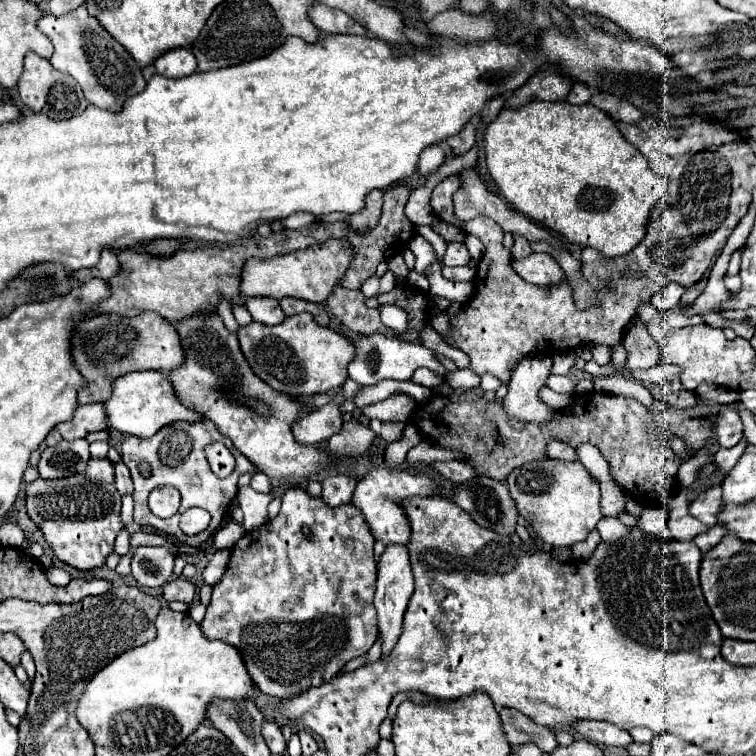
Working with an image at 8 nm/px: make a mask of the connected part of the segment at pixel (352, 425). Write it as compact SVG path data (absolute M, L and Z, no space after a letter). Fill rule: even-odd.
M353 418L353 420L345 422L337 434L333 434L329 438L329 454L335 458L359 456L371 446L373 438L375 438L375 434L365 424L361 424L359 420Z

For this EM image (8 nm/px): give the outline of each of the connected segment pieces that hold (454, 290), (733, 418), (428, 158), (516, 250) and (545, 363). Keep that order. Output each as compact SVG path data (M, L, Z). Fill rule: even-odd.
M435 262L429 266L427 270L427 280L429 280L429 292L433 292L435 296L441 296L449 302L459 302L459 304L467 304L473 294L475 294L475 284L473 282L453 282L453 280L445 280L441 274L441 262Z
M719 404L719 412L715 414L715 436L719 446L731 448L741 440L743 424L737 410L731 404Z
M435 144L427 146L421 152L421 156L419 156L419 170L421 170L421 174L427 176L429 172L437 170L443 164L443 160L445 160L445 152L439 146L435 146Z
M515 236L515 244L513 244L513 248L511 248L511 254L513 254L513 258L517 260L521 260L521 258L525 258L527 254L531 256L533 254L533 248L531 248L531 244L527 242L527 240L523 240L523 236Z
M527 356L517 364L509 392L503 398L503 410L511 420L537 424L551 420L551 408L537 394L551 372L551 364L551 356Z

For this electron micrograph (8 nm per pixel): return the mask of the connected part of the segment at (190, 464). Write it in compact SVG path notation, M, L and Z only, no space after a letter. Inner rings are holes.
M205 420L205 422L175 422L175 424L169 424L165 426L163 430L159 430L155 436L151 438L137 438L137 436L127 436L123 440L123 448L121 448L121 460L127 464L127 468L131 470L131 480L133 480L133 486L135 486L135 492L133 492L133 498L135 498L135 514L133 514L133 520L141 526L153 526L155 530L159 532L165 532L165 534L171 534L175 536L177 540L189 544L189 546L199 546L203 542L207 542L215 530L221 526L221 520L225 518L225 514L229 512L229 504L233 502L235 494L237 494L237 478L241 474L255 474L257 468L251 466L251 462L247 460L247 456L243 456L239 450L233 448L231 440L223 438L223 434L215 428L215 424L211 424L211 420ZM209 440L219 440L223 442L231 454L235 456L237 464L235 464L235 470L231 476L227 476L225 480L219 480L211 468L209 468L209 462L205 458L205 452L203 448L209 444ZM141 462L147 462L151 466L151 476L143 476L139 472L139 464ZM157 486L173 486L179 490L181 494L181 506L179 506L179 512L167 520L161 520L157 516L151 514L151 510L147 508L147 496L151 494L153 488ZM189 508L203 508L211 514L211 526L207 526L207 530L195 534L195 536L187 536L181 532L179 528L179 516L189 510Z

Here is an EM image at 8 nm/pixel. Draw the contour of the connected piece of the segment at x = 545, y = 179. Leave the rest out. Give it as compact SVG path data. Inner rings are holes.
M567 100L563 102L527 102L523 108L503 108L499 112L499 116L487 126L485 134L483 134L483 150L485 150L485 160L487 160L487 168L489 174L493 178L493 182L499 186L499 190L503 192L503 196L507 198L507 202L521 214L525 214L527 218L535 220L537 224L541 224L543 228L549 228L551 232L563 236L567 242L573 244L581 244L581 246L593 246L597 248L603 256L621 256L631 252L645 236L645 228L649 222L649 212L655 208L663 197L667 195L669 178L665 178L661 172L653 172L647 166L647 160L643 158L643 154L639 150L635 150L617 130L615 122L599 108L595 108L593 104L569 104Z

